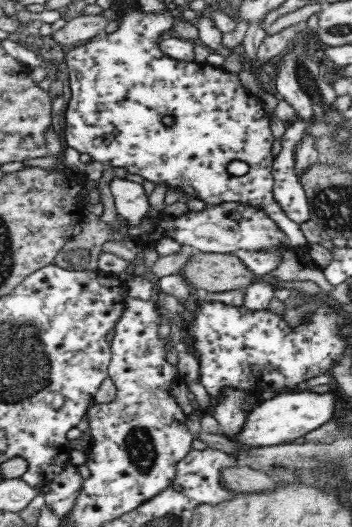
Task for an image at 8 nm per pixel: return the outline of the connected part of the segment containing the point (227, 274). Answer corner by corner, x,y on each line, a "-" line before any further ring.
236,253
193,254
181,274
201,294
245,289
257,278

